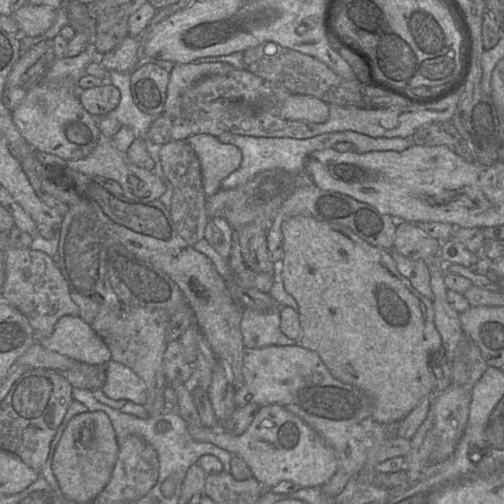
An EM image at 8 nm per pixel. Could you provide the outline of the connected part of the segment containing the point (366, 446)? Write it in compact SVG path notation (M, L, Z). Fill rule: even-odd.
M299 344L268 345L247 349L242 374L243 384L234 396L236 407L250 403L259 407L272 404L282 406L302 419L333 448L337 458L337 469L331 479L322 486L323 492L328 496L336 497L343 491L348 481L365 467L367 455L373 447L397 437L397 425L381 424L373 419L372 401L363 390L333 377L316 352Z

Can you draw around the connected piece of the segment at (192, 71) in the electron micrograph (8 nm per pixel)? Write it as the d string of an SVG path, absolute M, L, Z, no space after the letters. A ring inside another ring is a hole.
M224 62L175 63L169 72L169 82L162 115L179 117L183 92L198 80L211 75L224 75L233 70L233 66Z

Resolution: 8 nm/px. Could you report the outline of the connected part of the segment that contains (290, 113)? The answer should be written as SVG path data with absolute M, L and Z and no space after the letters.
M290 94L282 104L280 115L286 120L322 123L328 119L328 104L314 96Z

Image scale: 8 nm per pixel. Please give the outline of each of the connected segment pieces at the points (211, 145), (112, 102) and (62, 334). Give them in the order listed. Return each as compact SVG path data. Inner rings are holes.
M209 134L191 135L186 139L199 158L203 188L207 197L221 190L221 182L237 170L242 162L240 149L225 144Z
M112 84L79 89L77 95L83 108L94 117L106 116L118 106L121 97L120 90Z
M62 316L52 334L37 342L48 350L91 365L105 366L111 360L105 342L80 316Z

